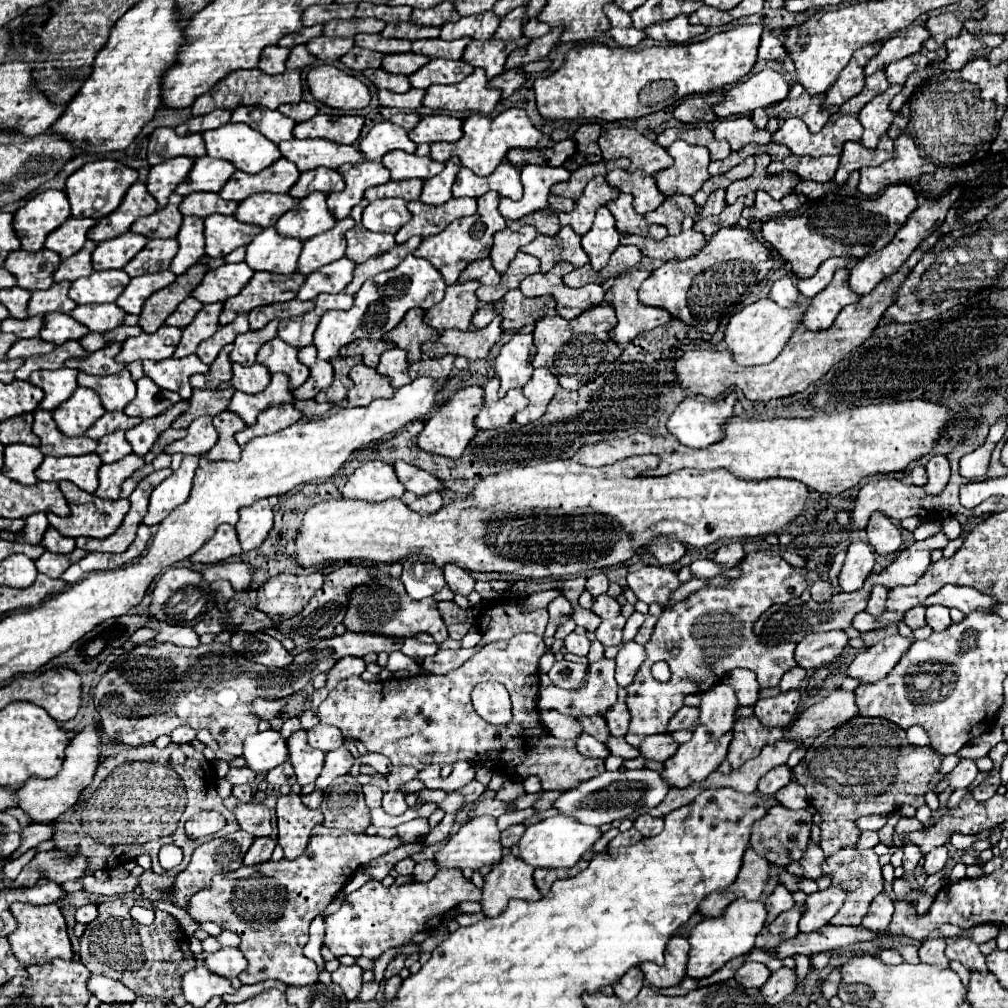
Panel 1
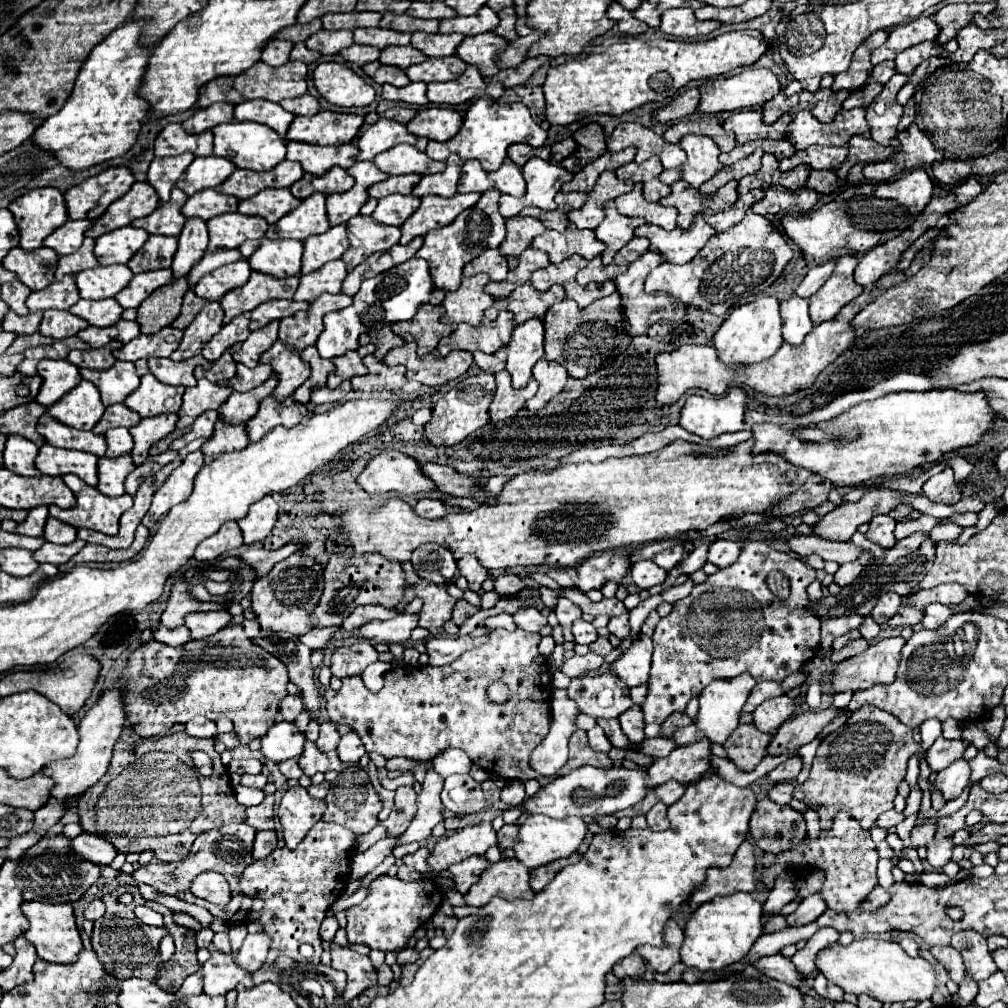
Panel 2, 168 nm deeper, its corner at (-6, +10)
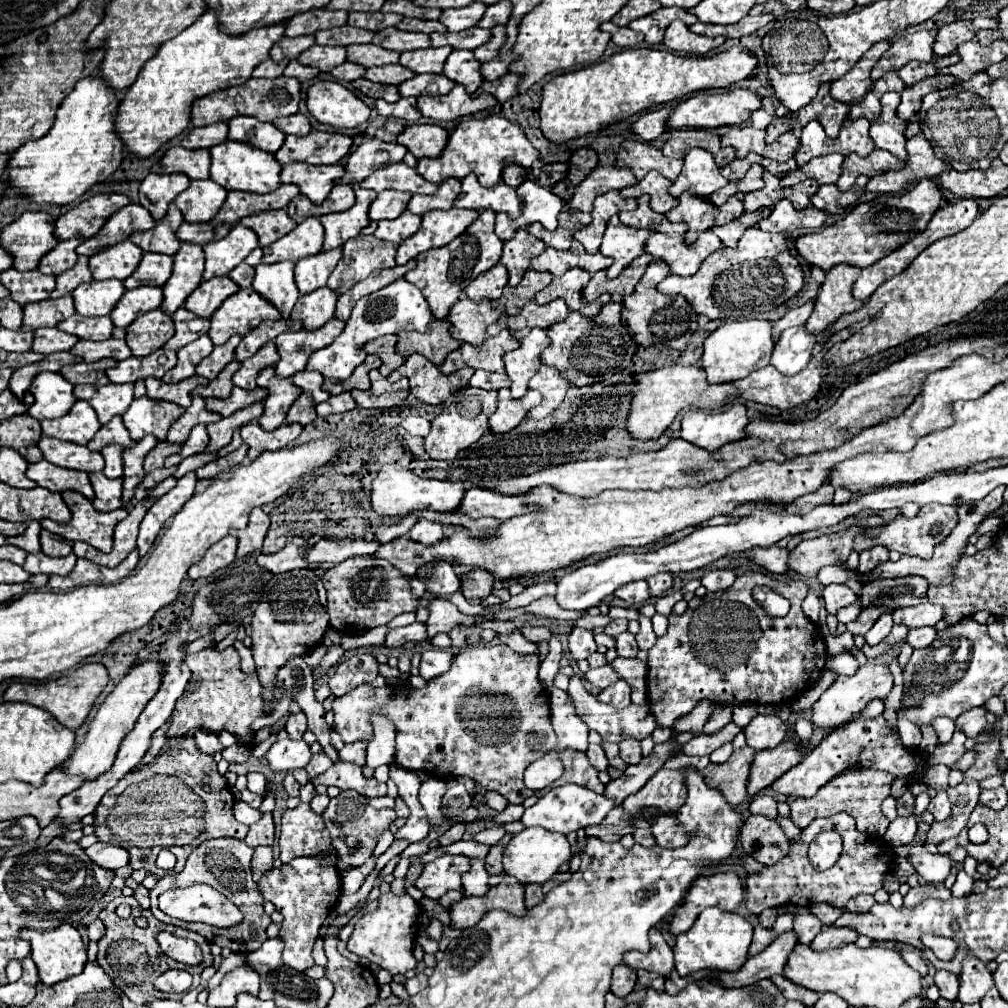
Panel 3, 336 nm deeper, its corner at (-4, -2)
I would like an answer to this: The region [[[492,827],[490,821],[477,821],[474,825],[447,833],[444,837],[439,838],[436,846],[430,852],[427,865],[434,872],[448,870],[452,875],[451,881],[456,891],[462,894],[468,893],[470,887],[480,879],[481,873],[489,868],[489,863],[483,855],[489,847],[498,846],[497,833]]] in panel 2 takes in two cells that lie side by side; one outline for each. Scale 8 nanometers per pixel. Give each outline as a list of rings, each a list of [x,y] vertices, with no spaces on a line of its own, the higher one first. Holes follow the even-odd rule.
[[[477,821],[474,825],[447,833],[439,838],[430,852],[427,865],[434,872],[441,872],[466,857],[483,856],[489,847],[498,846],[497,833],[492,827],[490,821]]]
[[[474,855],[472,857],[466,857],[459,863],[449,865],[450,875],[452,875],[452,883],[456,891],[462,894],[468,893],[470,887],[476,883],[481,873],[489,868],[489,863],[484,856]]]

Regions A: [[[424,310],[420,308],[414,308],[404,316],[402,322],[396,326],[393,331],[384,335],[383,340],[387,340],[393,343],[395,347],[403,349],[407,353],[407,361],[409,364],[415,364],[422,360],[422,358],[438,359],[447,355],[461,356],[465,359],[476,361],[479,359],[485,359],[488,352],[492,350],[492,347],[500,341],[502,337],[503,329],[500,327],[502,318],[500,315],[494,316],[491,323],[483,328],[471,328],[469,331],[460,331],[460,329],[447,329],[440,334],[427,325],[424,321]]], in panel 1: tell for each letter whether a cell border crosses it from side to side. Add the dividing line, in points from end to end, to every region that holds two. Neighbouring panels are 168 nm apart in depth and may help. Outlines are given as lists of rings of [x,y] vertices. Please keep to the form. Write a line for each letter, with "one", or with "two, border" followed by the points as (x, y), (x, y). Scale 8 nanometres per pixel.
A: two, border (440, 334), (435, 341), (426, 341), (420, 347), (423, 357)

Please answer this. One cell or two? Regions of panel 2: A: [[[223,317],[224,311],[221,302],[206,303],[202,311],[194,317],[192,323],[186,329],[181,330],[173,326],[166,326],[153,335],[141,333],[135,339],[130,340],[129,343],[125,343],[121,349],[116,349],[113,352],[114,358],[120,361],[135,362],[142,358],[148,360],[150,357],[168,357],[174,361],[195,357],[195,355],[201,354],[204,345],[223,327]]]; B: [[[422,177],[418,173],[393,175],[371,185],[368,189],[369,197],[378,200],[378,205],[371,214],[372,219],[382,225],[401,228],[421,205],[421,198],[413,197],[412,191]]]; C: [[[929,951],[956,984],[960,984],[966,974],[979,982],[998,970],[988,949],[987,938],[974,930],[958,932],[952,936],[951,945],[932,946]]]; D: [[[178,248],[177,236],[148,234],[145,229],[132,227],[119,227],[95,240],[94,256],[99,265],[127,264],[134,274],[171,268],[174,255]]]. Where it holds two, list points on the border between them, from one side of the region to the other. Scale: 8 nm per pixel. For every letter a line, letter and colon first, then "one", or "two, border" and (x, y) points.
A: two, border (183, 330), (179, 345), (169, 357)
B: two, border (411, 194), (385, 194), (378, 200)
C: two, border (951, 946), (960, 953), (967, 973)
D: two, border (149, 234), (138, 249), (127, 263)

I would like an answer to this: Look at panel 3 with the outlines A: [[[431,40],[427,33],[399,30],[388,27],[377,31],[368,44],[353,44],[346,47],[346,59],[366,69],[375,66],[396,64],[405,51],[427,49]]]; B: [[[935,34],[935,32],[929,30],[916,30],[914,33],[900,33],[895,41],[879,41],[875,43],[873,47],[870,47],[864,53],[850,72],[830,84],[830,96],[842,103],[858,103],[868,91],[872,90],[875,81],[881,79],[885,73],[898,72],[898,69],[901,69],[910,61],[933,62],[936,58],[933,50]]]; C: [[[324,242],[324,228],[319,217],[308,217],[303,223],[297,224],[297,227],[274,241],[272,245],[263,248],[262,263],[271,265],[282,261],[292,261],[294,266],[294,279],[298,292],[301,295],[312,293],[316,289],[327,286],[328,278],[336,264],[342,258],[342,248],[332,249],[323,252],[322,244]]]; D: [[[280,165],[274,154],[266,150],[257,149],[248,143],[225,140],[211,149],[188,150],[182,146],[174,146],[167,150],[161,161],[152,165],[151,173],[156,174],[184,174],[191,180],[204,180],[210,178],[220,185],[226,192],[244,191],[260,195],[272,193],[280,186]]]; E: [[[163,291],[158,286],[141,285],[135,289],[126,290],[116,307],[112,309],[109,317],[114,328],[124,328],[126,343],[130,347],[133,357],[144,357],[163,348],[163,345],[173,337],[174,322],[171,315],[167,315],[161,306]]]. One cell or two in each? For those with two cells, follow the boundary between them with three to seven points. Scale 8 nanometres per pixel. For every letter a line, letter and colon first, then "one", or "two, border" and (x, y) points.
A: two, border (370, 42), (386, 48), (401, 53)
B: two, border (891, 41), (883, 55), (870, 70), (870, 77), (874, 81)
C: two, border (322, 252), (300, 258), (295, 263)
D: two, border (209, 150), (210, 164), (210, 177)
E: two, border (160, 308), (153, 308), (140, 314), (125, 330)

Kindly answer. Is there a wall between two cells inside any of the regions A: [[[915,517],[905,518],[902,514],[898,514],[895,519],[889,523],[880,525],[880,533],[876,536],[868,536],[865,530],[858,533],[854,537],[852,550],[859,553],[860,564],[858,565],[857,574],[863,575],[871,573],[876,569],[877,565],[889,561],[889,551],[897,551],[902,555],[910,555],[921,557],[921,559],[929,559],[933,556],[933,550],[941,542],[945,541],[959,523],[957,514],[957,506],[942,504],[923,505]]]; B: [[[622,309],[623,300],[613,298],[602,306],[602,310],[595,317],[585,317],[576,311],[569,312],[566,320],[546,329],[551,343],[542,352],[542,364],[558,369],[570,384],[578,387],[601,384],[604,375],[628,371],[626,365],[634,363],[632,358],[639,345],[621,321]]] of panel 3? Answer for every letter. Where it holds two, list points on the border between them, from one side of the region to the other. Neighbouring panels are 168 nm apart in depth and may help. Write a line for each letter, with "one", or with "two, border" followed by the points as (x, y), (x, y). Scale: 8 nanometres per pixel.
A: two, border (888, 552), (883, 546), (877, 544), (859, 553)
B: one

